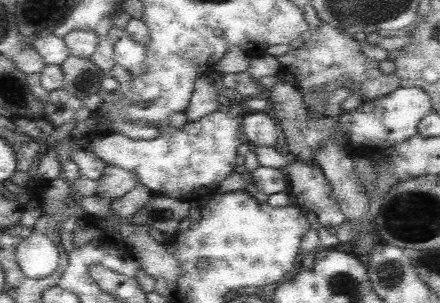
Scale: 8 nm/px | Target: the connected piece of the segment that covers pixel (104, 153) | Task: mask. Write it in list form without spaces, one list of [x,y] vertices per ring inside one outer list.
[[[242,106],[229,112],[214,111],[196,122],[188,120],[181,129],[168,128],[167,132],[162,132],[154,140],[134,140],[132,137],[128,138],[121,133],[99,133],[98,131],[84,136],[76,136],[76,138],[71,138],[68,134],[65,139],[72,141],[76,148],[96,153],[106,164],[132,171],[137,175],[138,180],[155,194],[194,202],[198,198],[202,198],[202,194],[212,194],[237,165],[236,148],[245,141],[241,131],[241,121],[244,114],[245,109]]]

